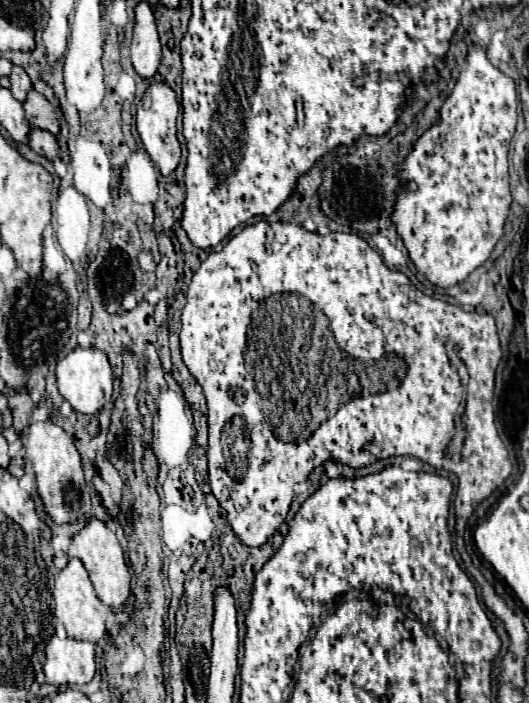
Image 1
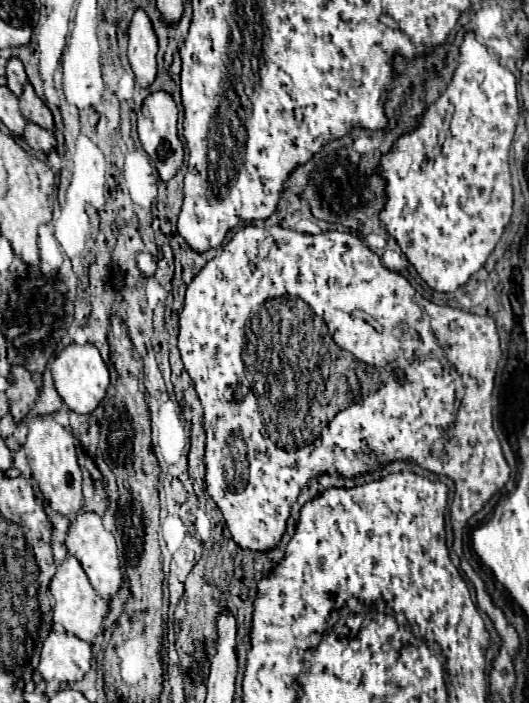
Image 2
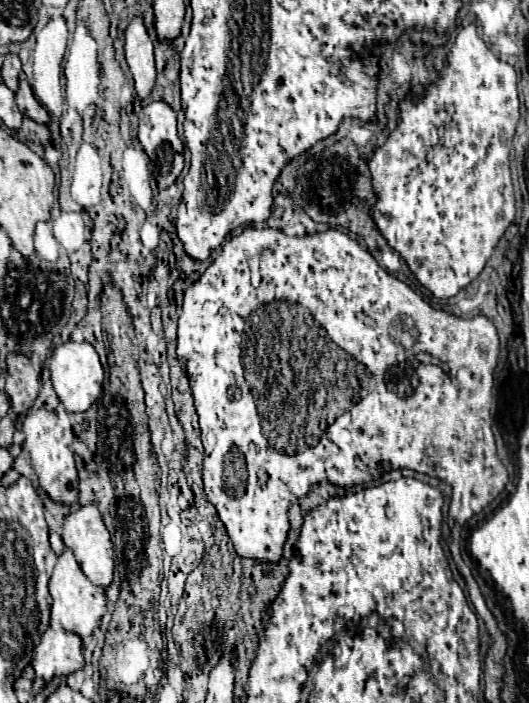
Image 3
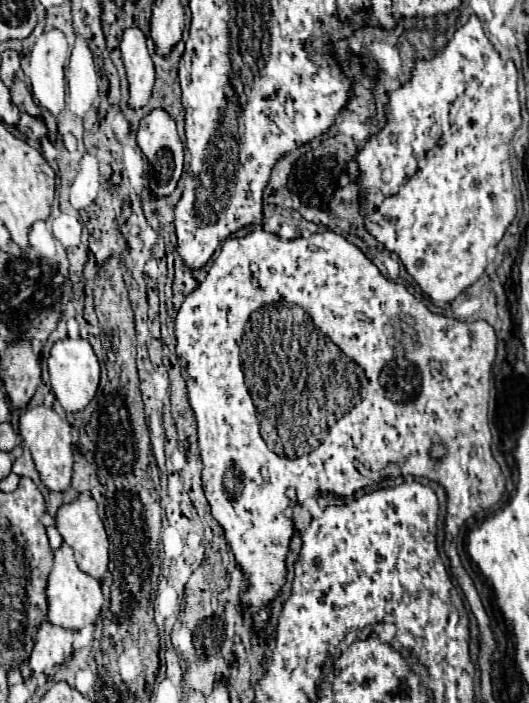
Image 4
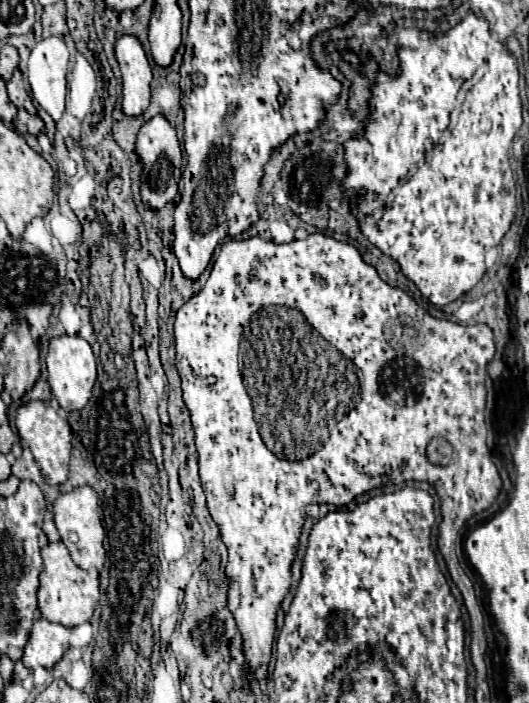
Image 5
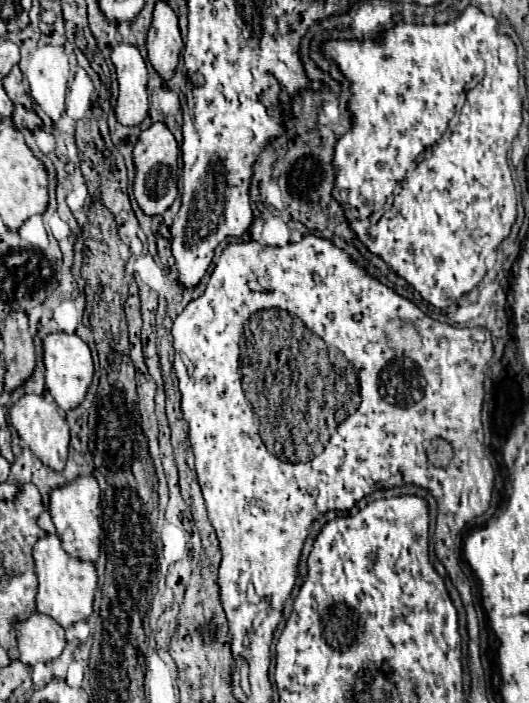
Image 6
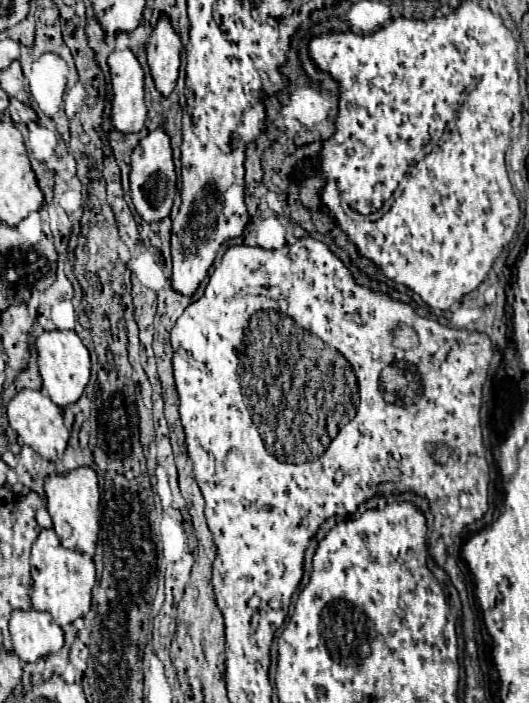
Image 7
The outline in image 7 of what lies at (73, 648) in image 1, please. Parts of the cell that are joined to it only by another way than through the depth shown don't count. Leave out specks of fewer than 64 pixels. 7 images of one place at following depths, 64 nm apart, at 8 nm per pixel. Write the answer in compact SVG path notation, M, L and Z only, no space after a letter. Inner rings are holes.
M16 610L10 618L14 652L22 662L36 662L56 654L64 646L62 628L50 614L38 610Z

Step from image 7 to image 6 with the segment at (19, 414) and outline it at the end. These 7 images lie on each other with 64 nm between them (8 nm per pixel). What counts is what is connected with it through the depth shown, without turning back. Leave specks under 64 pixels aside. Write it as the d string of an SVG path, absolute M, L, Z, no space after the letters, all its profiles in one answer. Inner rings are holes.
M26 394L10 408L10 422L20 434L20 440L32 450L36 458L42 460L42 464L54 472L62 472L66 458L68 458L68 444L70 444L70 430L64 420L62 410L50 396L36 396Z

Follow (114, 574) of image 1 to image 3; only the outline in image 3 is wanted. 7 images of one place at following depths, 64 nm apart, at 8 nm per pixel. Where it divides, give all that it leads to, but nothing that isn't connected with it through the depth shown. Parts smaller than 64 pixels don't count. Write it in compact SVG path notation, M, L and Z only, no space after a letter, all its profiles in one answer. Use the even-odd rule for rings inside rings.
M84 506L84 508L76 508L72 510L62 526L62 540L64 544L74 552L80 568L84 570L84 574L100 588L108 588L112 584L114 578L114 544L110 540L110 532L106 530L100 512L96 506Z

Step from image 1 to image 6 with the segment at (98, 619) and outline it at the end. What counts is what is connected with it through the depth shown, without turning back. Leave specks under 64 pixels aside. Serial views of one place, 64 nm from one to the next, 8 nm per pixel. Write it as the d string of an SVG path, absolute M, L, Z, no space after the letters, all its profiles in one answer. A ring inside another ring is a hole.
M46 536L38 540L38 544L34 546L34 562L36 562L38 582L40 582L38 594L36 594L38 612L54 618L62 628L68 628L80 620L86 620L92 614L94 592L98 586L94 564L72 558L62 548L58 536Z

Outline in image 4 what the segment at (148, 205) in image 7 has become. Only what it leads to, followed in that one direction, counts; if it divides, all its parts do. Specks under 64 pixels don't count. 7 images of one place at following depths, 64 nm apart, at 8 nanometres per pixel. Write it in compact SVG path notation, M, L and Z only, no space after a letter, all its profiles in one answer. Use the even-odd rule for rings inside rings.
M154 108L140 120L138 146L150 162L150 190L156 196L168 196L176 188L176 184L182 176L184 146L182 146L182 140L178 136L178 132L176 132L176 122L170 118L170 114L166 110Z

